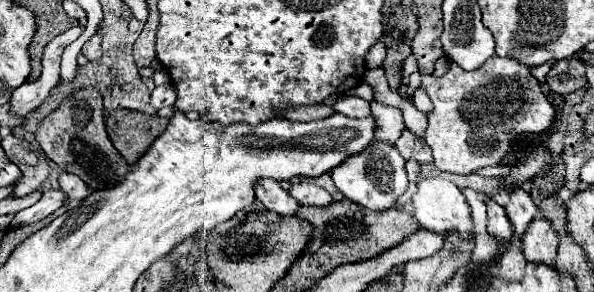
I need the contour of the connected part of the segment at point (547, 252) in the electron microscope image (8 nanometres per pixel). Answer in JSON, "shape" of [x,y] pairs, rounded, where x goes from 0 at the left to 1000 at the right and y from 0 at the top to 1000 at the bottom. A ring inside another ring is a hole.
{"shape":[[[901,743],[887,777],[887,798],[877,812],[877,825],[880,825],[880,873],[887,894],[934,908],[941,818],[921,750]]]}

